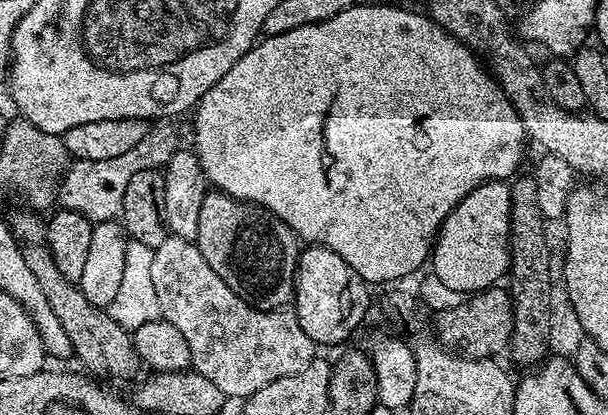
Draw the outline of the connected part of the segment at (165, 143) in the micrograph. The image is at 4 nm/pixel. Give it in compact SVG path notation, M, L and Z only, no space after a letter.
M159 126L148 129L143 139L131 150L119 154L116 158L103 160L76 159L65 170L57 186L57 198L64 208L83 213L94 222L114 219L120 211L122 195L126 192L127 182L137 173L145 169L160 169L165 166L180 149L179 134L171 126Z

